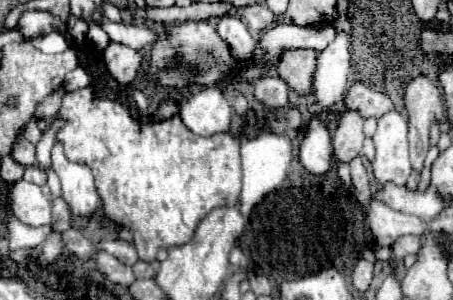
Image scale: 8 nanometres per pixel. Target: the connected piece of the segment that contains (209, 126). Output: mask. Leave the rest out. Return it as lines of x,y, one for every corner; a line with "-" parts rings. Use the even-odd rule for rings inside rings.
205,87
183,101
179,117
195,135
215,135
229,129
233,109
219,87

